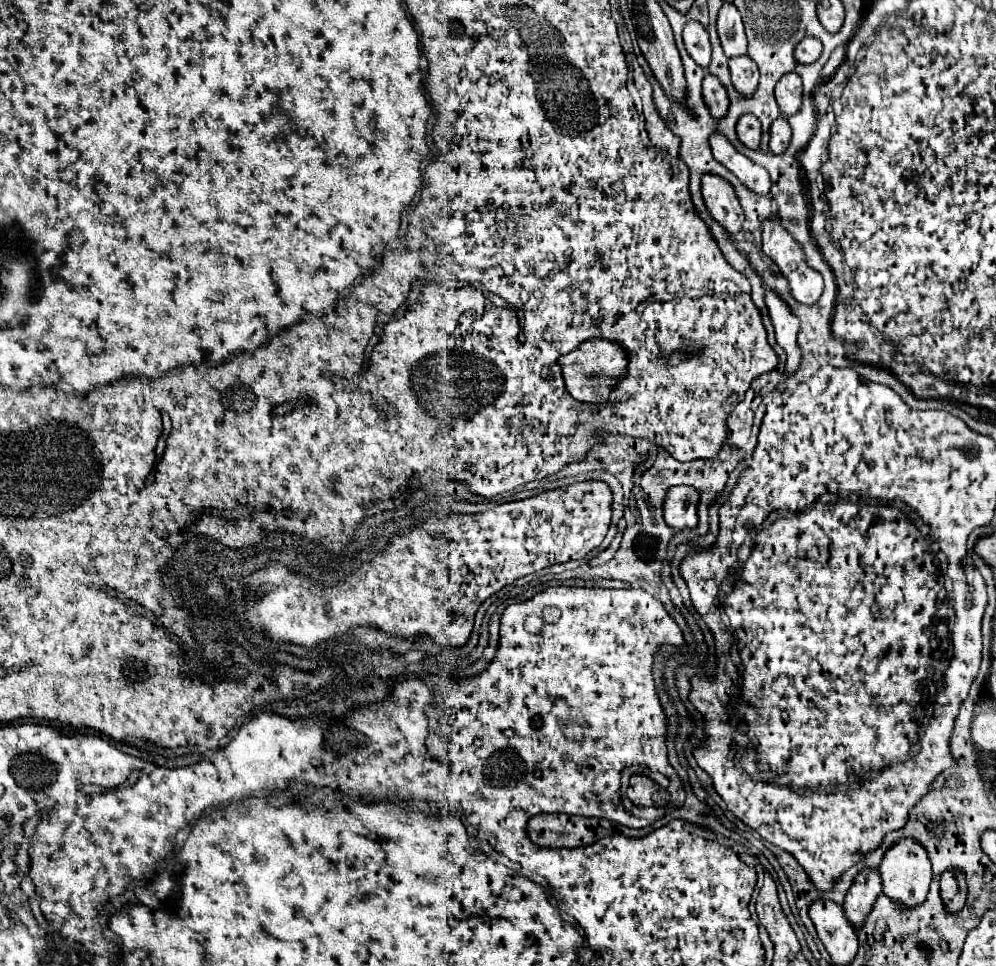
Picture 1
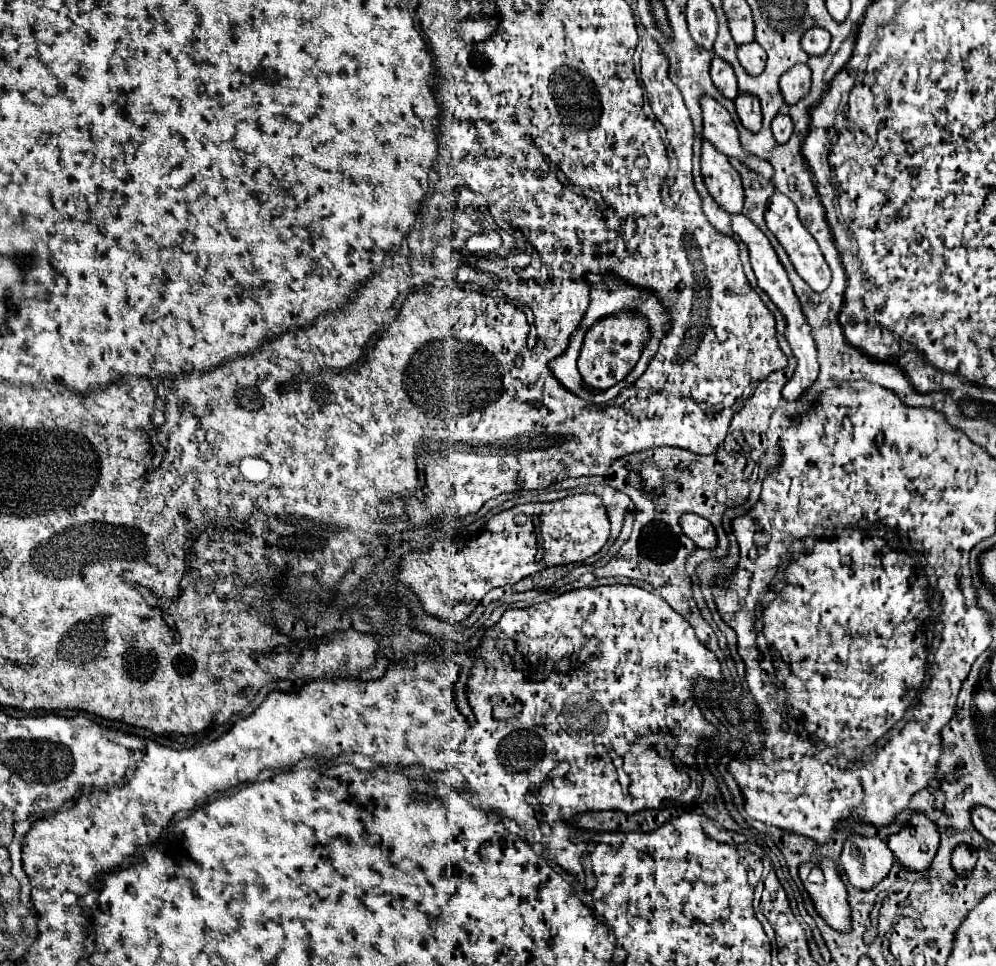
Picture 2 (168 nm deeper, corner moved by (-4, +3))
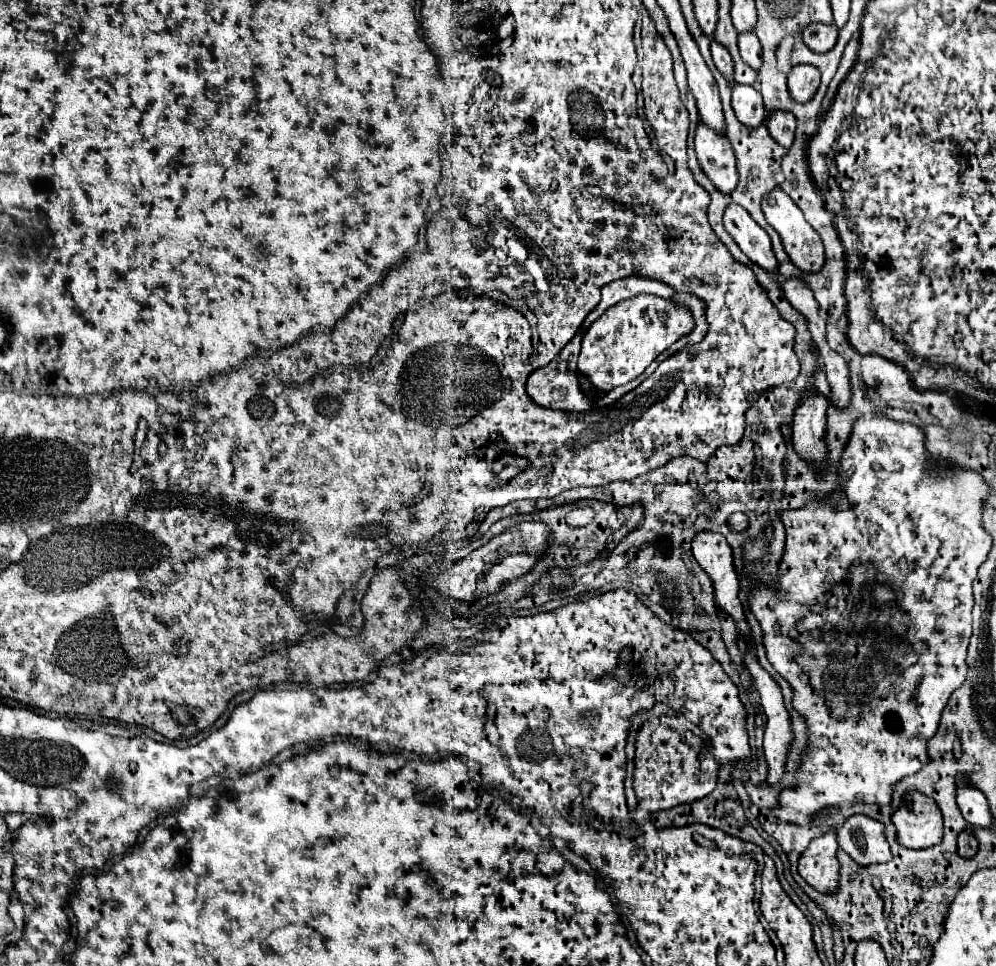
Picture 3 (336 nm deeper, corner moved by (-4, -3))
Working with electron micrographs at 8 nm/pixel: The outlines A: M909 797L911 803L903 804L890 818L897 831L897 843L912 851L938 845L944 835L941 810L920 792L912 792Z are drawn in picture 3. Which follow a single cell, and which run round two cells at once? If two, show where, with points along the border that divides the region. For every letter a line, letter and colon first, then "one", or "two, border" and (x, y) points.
A: one

